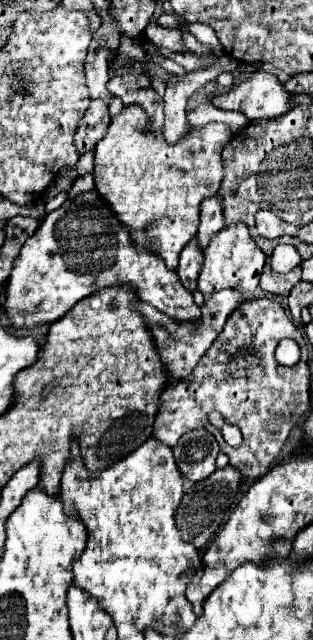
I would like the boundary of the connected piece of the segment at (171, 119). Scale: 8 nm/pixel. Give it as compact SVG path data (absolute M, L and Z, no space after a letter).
M229 55L220 56L217 62L209 69L195 69L195 71L185 71L183 75L169 75L167 89L163 95L165 101L165 123L163 131L167 131L167 139L177 139L177 135L183 135L183 129L187 129L187 101L189 97L203 87L207 81L215 79L223 72L234 72L239 62L231 59Z

